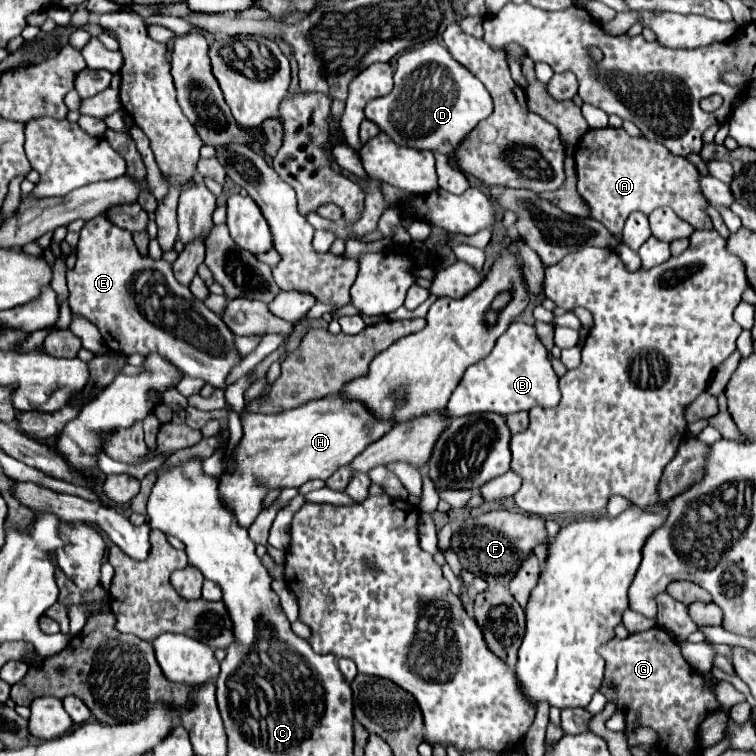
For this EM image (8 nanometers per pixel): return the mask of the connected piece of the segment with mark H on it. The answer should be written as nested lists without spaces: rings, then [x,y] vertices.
[[[324,397],[310,403],[304,403],[296,409],[278,413],[278,415],[262,415],[262,413],[246,413],[246,433],[240,439],[240,443],[234,447],[234,451],[228,455],[224,453],[224,473],[218,477],[218,493],[224,505],[236,515],[238,523],[242,527],[250,527],[258,513],[262,511],[264,497],[274,489],[284,487],[300,487],[302,483],[310,479],[322,479],[326,481],[340,465],[346,465],[356,455],[360,455],[372,441],[376,421],[374,417],[360,405],[360,403],[348,403],[340,397]]]

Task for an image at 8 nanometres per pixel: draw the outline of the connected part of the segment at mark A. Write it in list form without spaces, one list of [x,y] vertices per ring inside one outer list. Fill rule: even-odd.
[[[622,127],[588,129],[574,147],[578,195],[590,207],[590,217],[600,221],[620,239],[626,217],[634,211],[650,215],[658,207],[672,207],[674,213],[694,229],[714,229],[706,213],[708,199],[696,181],[696,167],[684,157],[672,155],[664,145],[646,137],[630,137]]]

